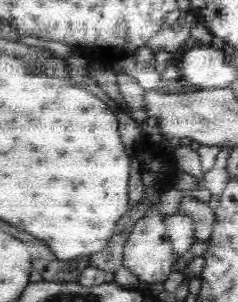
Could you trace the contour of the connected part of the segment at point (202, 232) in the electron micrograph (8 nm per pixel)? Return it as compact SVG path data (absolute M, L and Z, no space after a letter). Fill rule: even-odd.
M186 195L180 200L179 211L192 218L196 243L206 242L213 230L215 210L208 206L208 202Z

